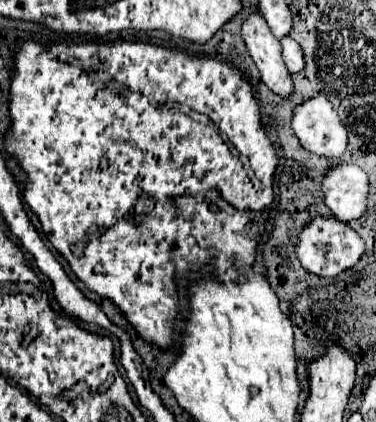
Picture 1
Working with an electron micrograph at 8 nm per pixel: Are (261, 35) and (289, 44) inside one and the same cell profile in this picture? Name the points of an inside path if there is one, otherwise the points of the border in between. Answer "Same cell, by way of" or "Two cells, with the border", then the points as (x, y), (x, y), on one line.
Two cells, with the border (279, 40), (282, 48), (282, 59), (284, 60), (286, 69), (291, 74)

